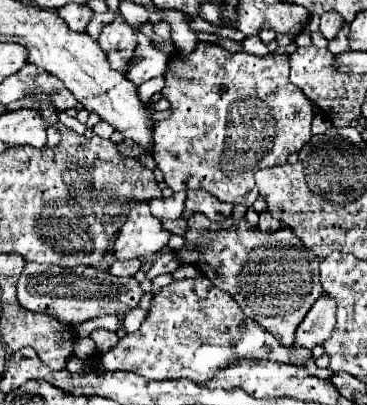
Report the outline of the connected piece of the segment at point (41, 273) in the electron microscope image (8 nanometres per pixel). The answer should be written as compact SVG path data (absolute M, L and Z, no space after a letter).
M26 263L18 279L18 301L22 307L30 311L46 311L48 315L54 315L54 319L66 325L78 325L86 319L94 319L100 315L126 315L138 305L140 295L140 283L134 277L114 277L106 271L98 271L86 265L58 267Z

